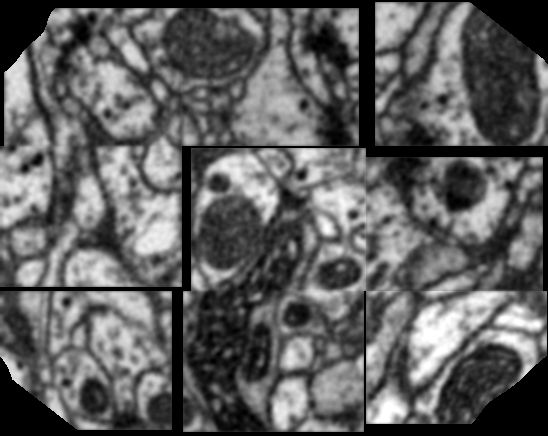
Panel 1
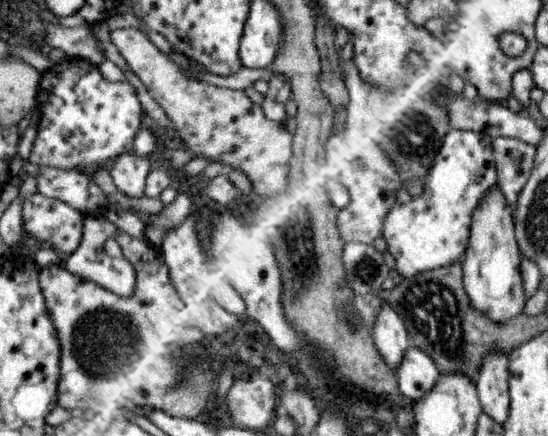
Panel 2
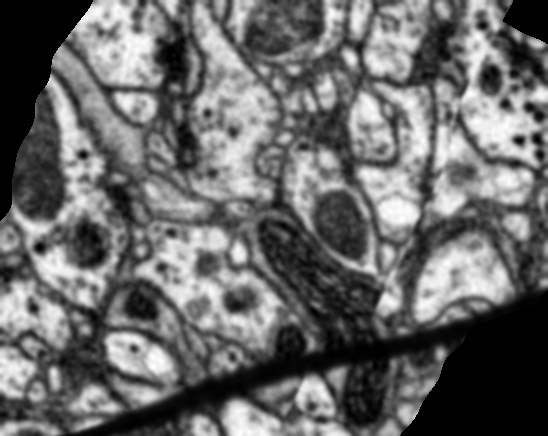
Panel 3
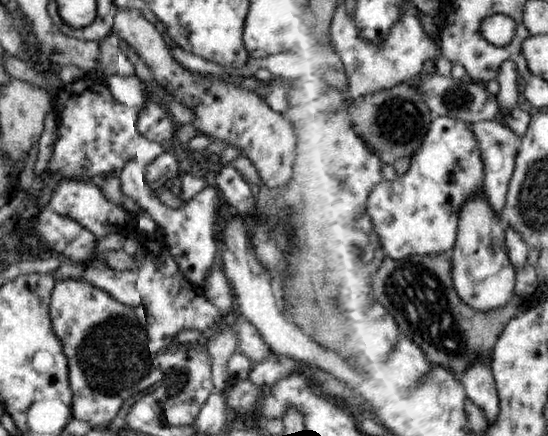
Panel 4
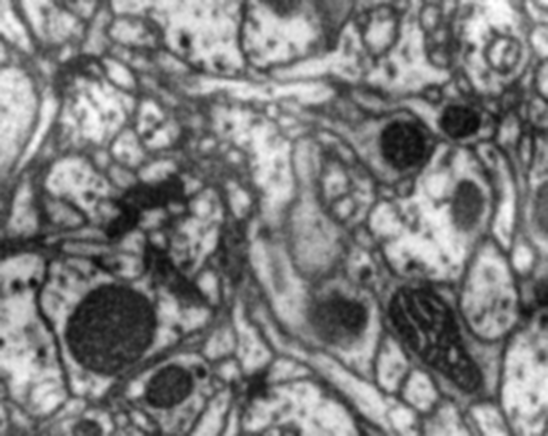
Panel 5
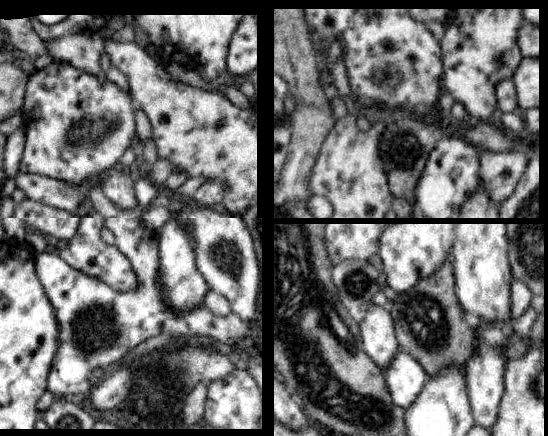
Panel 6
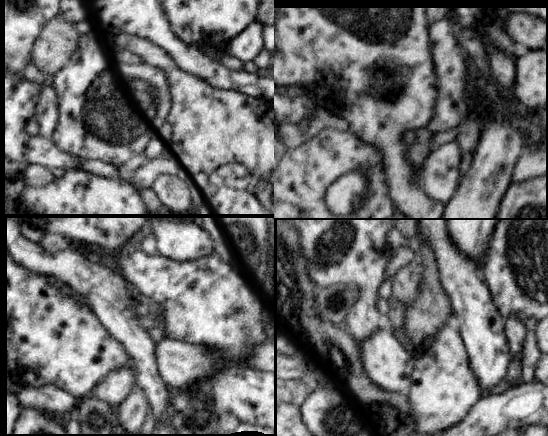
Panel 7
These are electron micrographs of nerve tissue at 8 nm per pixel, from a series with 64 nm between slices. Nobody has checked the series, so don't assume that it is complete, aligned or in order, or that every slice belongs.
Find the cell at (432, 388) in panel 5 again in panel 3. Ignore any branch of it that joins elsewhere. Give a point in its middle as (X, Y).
(312, 394)

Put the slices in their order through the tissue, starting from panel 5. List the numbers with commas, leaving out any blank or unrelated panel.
5, 4, 2, 6, 3, 1, 7

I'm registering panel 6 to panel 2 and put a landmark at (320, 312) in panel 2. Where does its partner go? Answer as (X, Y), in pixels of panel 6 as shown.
(310, 324)

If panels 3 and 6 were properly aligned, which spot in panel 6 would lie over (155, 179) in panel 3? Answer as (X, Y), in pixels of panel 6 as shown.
(300, 99)

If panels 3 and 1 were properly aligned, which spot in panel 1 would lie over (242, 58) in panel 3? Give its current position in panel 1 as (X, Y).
(252, 66)

